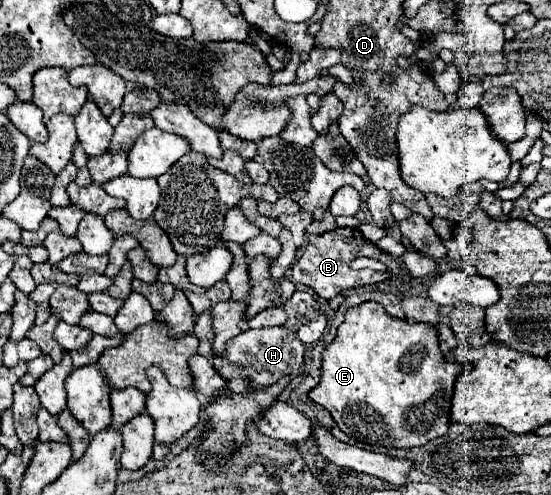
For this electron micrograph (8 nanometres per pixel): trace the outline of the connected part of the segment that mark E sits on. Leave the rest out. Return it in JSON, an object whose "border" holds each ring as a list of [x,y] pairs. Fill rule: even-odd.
{"border":[[[364,302],[356,308],[350,308],[346,310],[346,318],[342,322],[342,326],[338,328],[338,334],[336,334],[336,340],[332,340],[324,354],[322,354],[322,376],[320,376],[320,382],[314,390],[310,390],[310,398],[324,406],[332,418],[336,420],[336,424],[340,426],[342,432],[346,432],[348,436],[364,442],[364,444],[372,444],[372,446],[386,446],[386,448],[414,448],[414,446],[424,446],[426,442],[432,440],[432,432],[440,432],[440,436],[444,436],[448,432],[448,426],[450,426],[450,408],[452,408],[452,396],[454,396],[454,384],[458,380],[458,376],[462,374],[462,364],[452,364],[444,358],[442,350],[440,350],[440,344],[438,344],[438,330],[432,326],[432,324],[424,324],[424,322],[408,322],[408,320],[398,320],[394,316],[390,316],[386,312],[386,308],[380,304],[380,302]]]}

